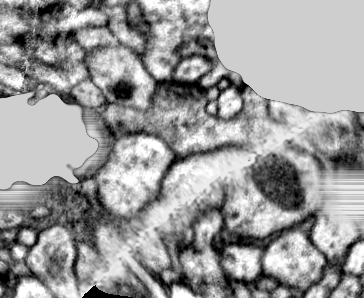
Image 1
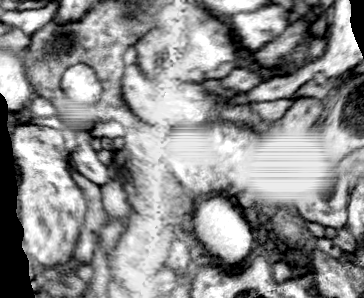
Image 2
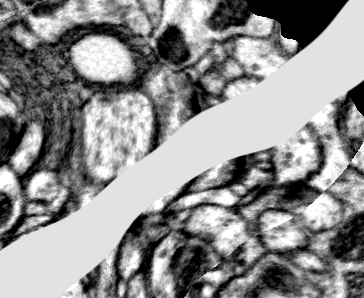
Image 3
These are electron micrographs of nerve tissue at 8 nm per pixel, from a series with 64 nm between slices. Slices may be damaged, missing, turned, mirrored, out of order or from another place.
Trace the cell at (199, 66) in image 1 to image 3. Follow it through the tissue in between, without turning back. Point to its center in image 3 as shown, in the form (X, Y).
(296, 154)

